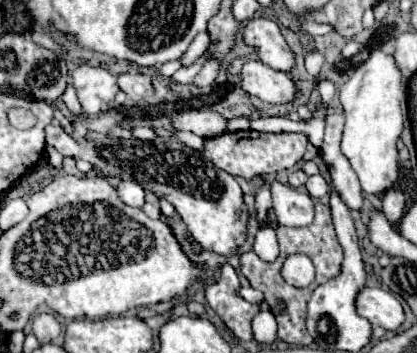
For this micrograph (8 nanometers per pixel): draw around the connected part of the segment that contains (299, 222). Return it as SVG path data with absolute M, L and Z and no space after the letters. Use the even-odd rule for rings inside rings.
M275 180L271 184L271 196L273 212L279 226L309 226L313 222L315 208L307 192Z

